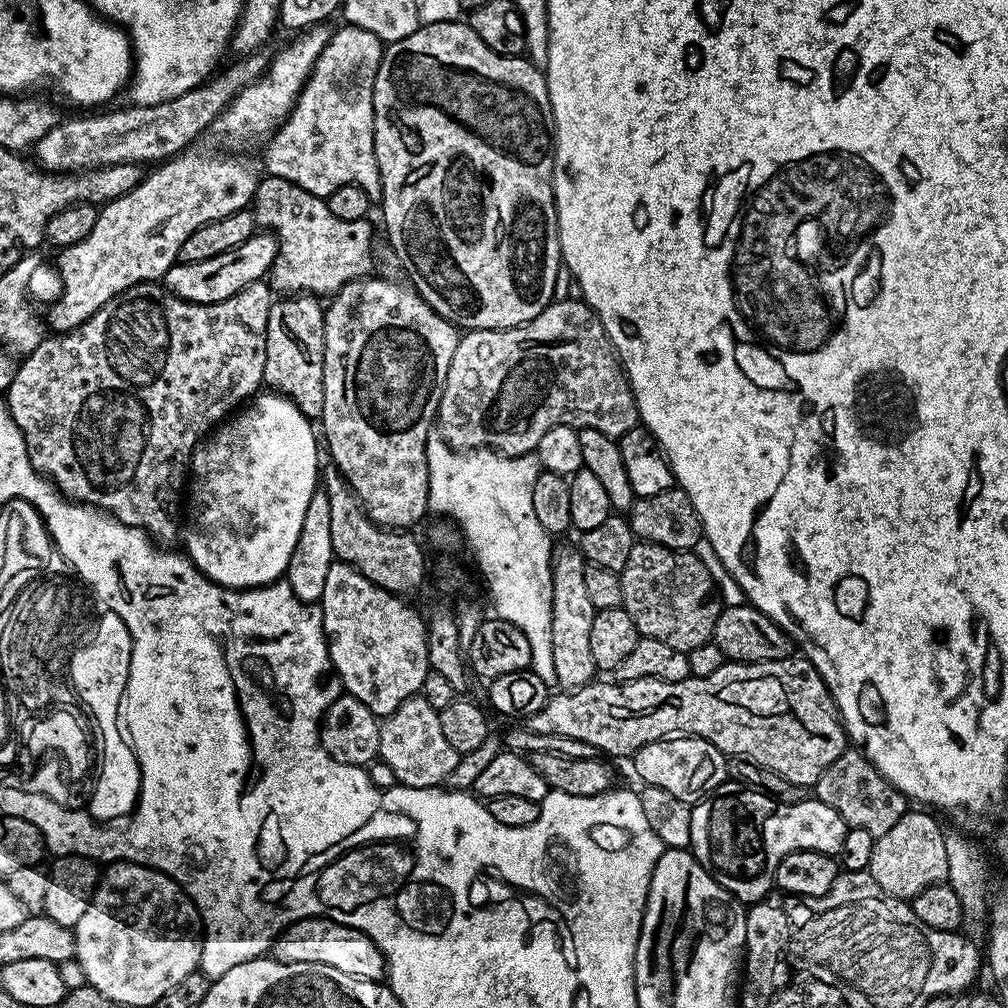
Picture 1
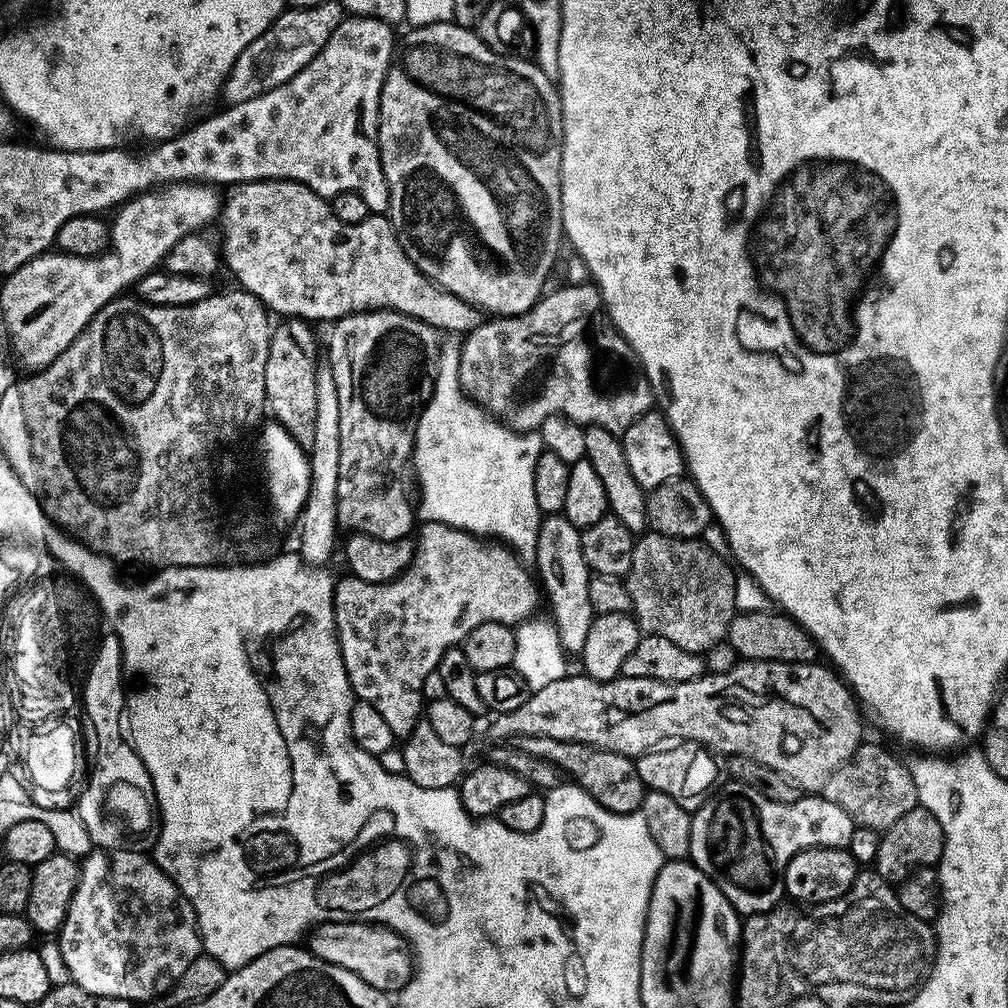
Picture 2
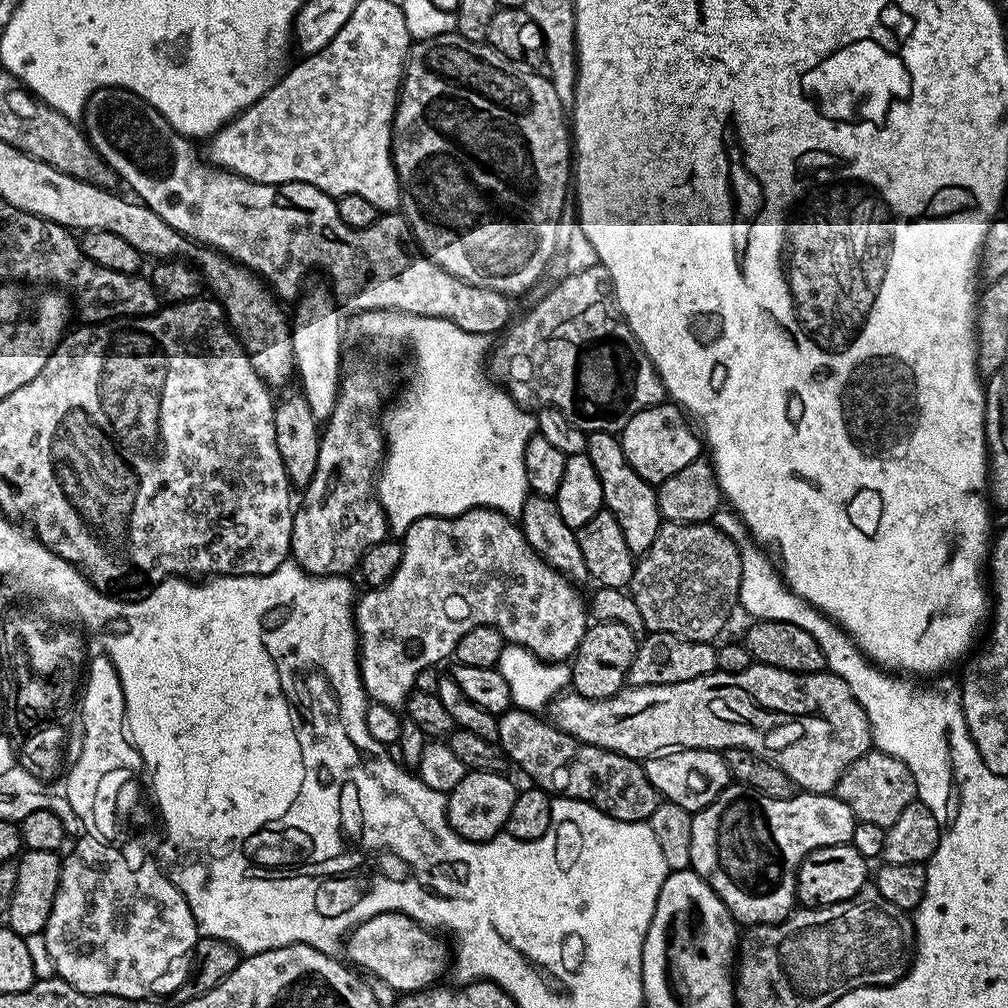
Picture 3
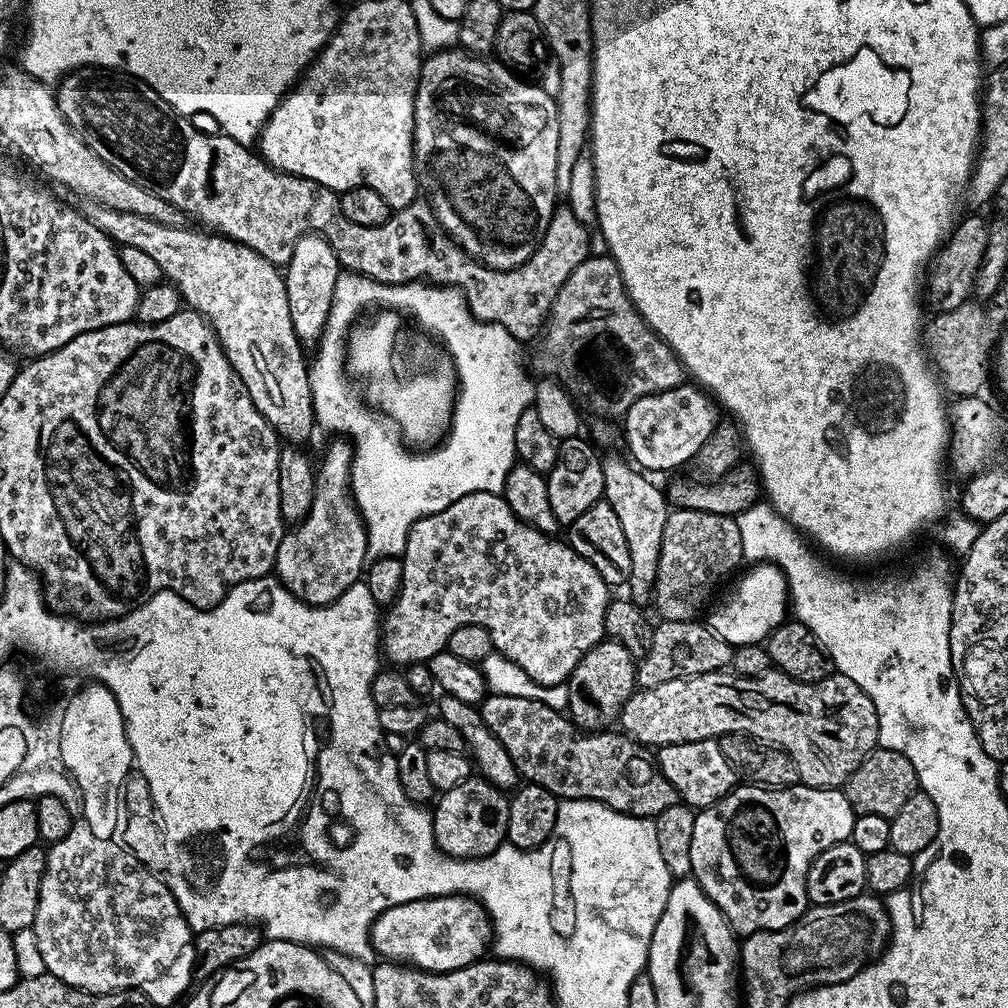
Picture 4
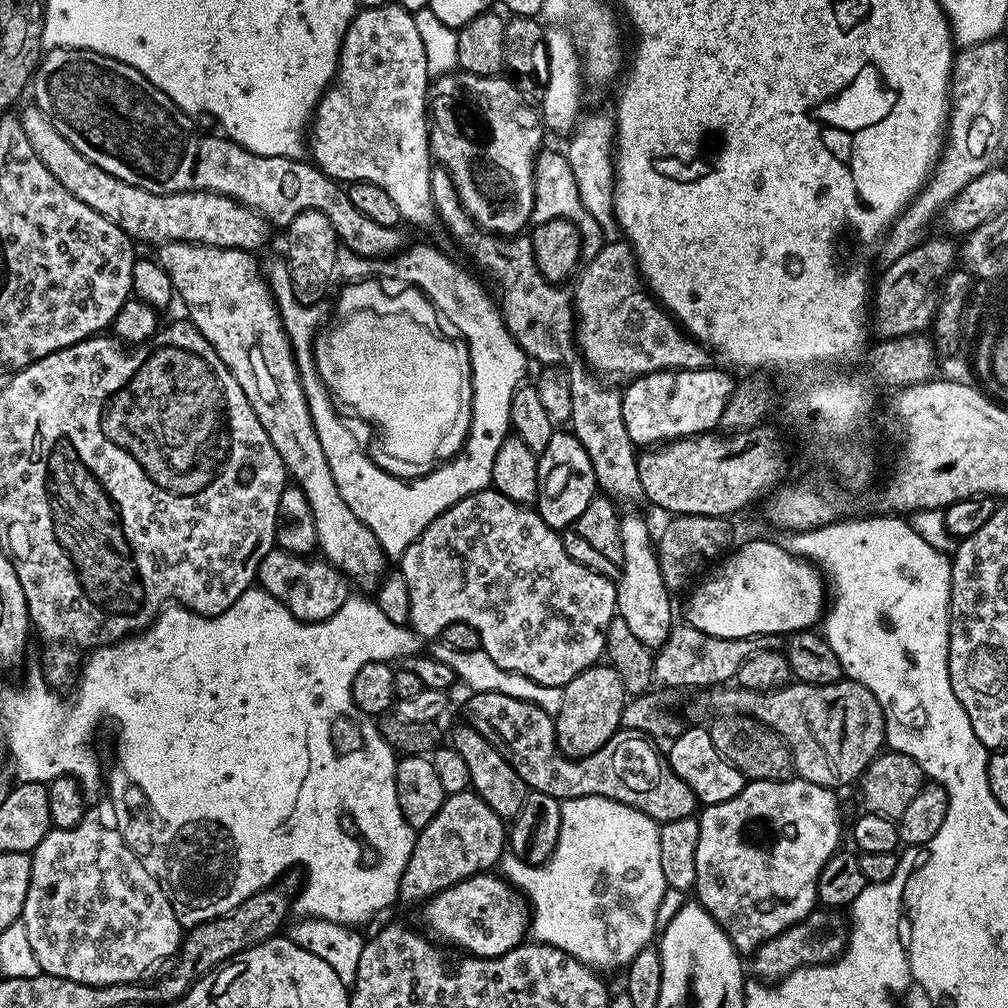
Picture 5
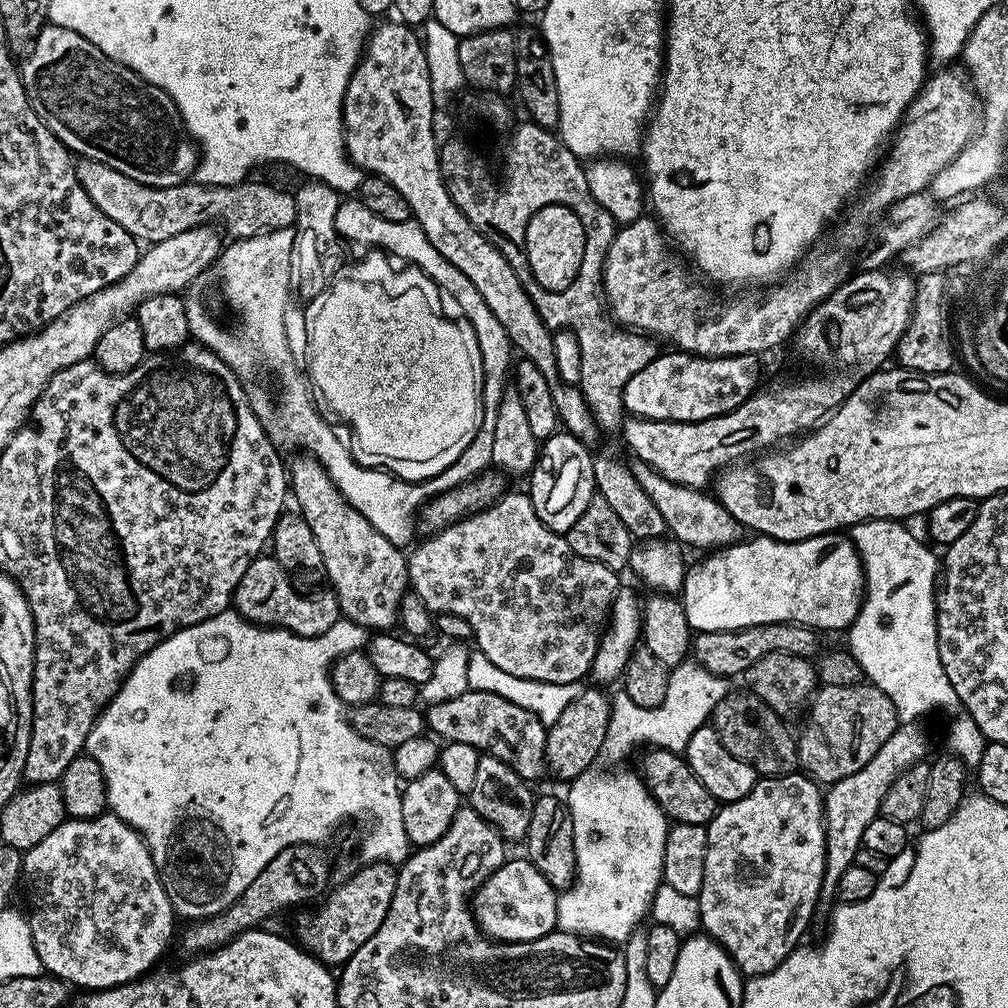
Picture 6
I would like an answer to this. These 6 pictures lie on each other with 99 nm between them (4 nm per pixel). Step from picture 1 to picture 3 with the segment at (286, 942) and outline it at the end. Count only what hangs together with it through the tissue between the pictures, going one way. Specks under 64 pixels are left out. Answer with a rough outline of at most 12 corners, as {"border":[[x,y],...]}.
{"border":[[401,912],[347,936],[347,959],[396,994],[431,988],[449,941]]}

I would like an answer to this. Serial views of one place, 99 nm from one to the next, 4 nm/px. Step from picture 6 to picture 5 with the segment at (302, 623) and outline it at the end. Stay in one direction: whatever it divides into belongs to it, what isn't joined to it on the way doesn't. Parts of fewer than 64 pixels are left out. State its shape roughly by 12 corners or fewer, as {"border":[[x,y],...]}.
{"border":[[273,548],[259,587],[308,624],[338,614],[348,577],[327,560]]}

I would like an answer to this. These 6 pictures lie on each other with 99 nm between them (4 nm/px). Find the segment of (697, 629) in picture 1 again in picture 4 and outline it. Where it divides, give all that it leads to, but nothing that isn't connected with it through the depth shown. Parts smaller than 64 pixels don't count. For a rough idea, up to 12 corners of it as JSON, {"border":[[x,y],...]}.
{"border":[[669,511],[656,563],[660,620],[696,620],[745,563],[731,516]]}

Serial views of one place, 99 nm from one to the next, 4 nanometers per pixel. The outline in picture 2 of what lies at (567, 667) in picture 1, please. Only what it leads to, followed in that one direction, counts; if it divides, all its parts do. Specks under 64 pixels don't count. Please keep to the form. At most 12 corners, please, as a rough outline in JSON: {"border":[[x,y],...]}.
{"border":[[544,516],[535,575],[565,653],[592,617],[581,529]]}

